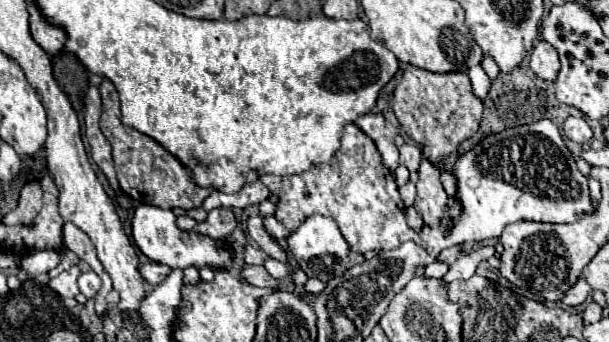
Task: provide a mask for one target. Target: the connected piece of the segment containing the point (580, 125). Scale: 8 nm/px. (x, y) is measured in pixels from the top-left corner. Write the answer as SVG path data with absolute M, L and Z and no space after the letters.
M569 116L569 118L563 122L563 132L565 132L565 136L567 136L569 140L579 142L579 144L585 144L585 142L589 142L589 140L593 138L593 132L591 132L587 120L583 120L583 118L573 118L573 116Z

